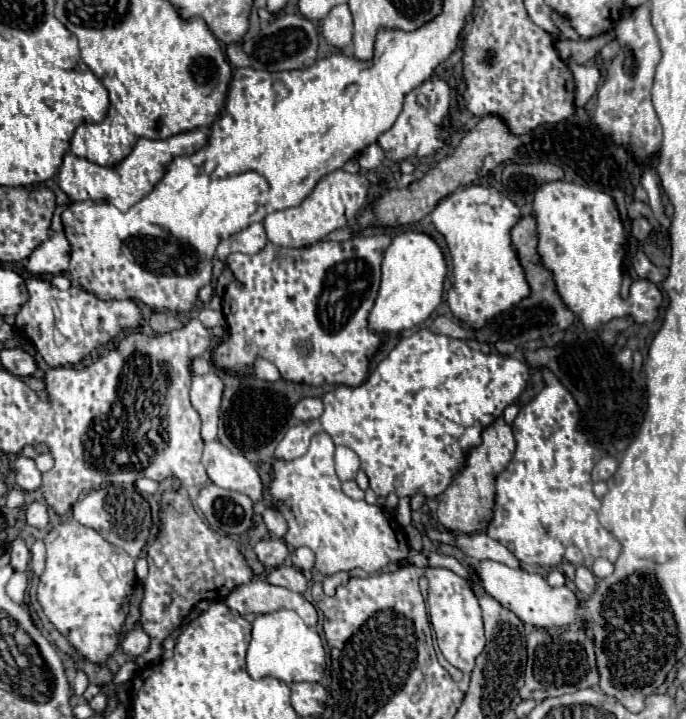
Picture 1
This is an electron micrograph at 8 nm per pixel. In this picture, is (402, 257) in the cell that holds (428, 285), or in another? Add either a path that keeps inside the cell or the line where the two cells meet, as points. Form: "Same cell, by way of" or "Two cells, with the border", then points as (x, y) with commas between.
Same cell, by way of (416, 265)

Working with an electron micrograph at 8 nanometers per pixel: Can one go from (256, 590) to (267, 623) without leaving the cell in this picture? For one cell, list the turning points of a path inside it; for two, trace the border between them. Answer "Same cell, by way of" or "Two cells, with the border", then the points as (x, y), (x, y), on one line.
Two cells, with the border (252, 617), (277, 612), (278, 610), (293, 610), (308, 626), (316, 627)

